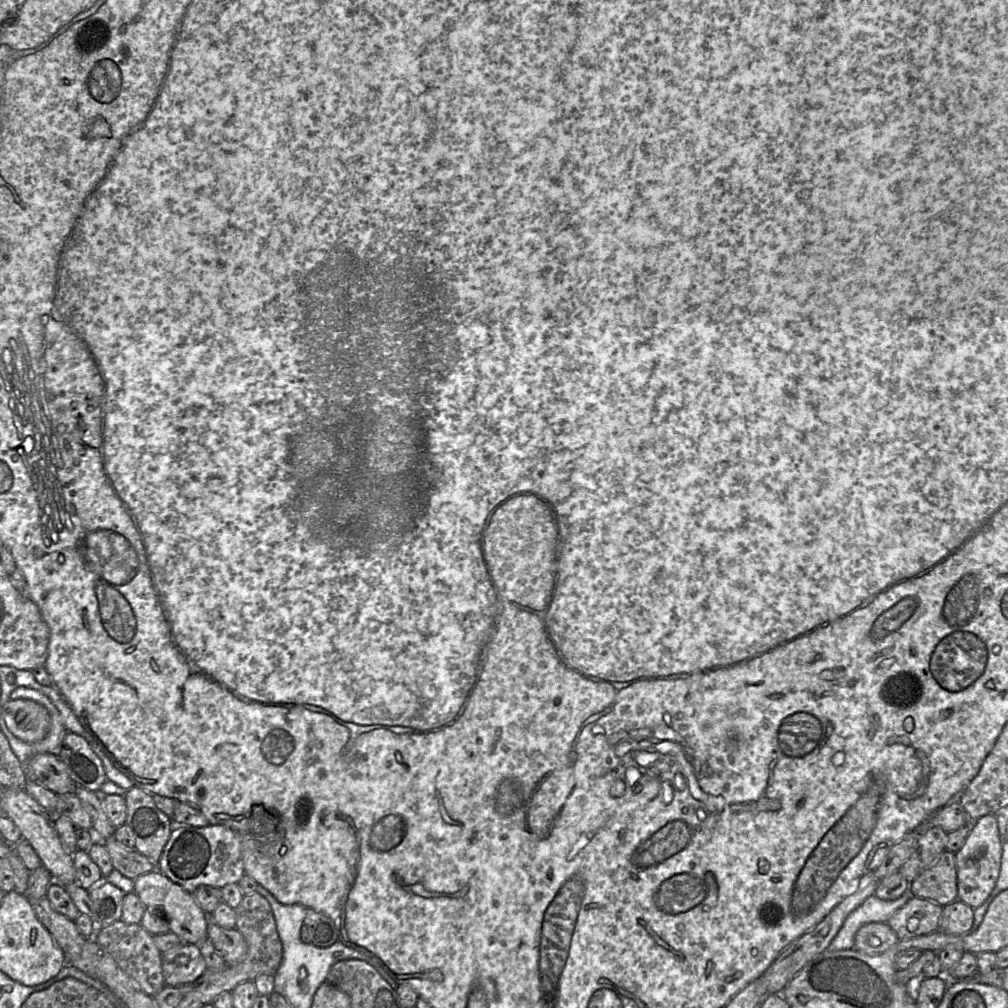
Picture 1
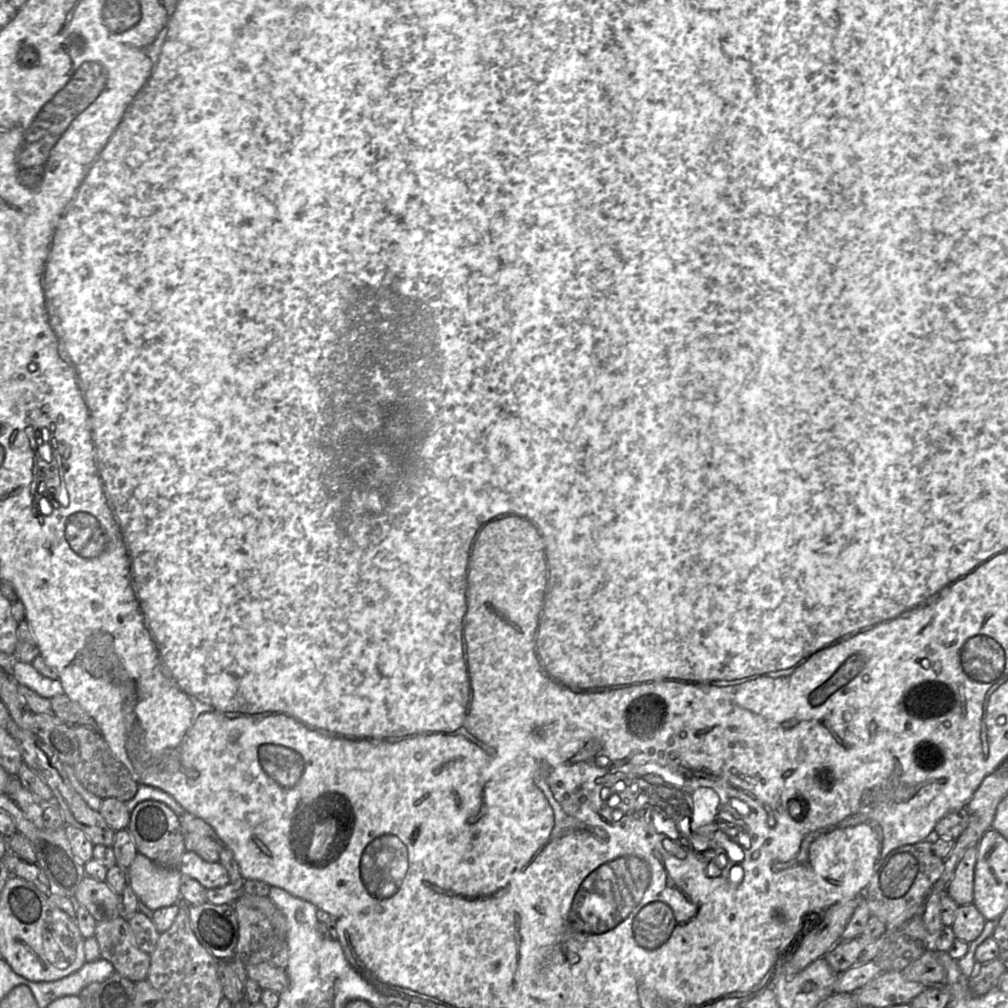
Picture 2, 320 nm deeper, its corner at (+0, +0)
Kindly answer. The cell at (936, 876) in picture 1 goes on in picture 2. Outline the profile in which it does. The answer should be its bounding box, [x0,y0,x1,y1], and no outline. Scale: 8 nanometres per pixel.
[946,846,977,905]

